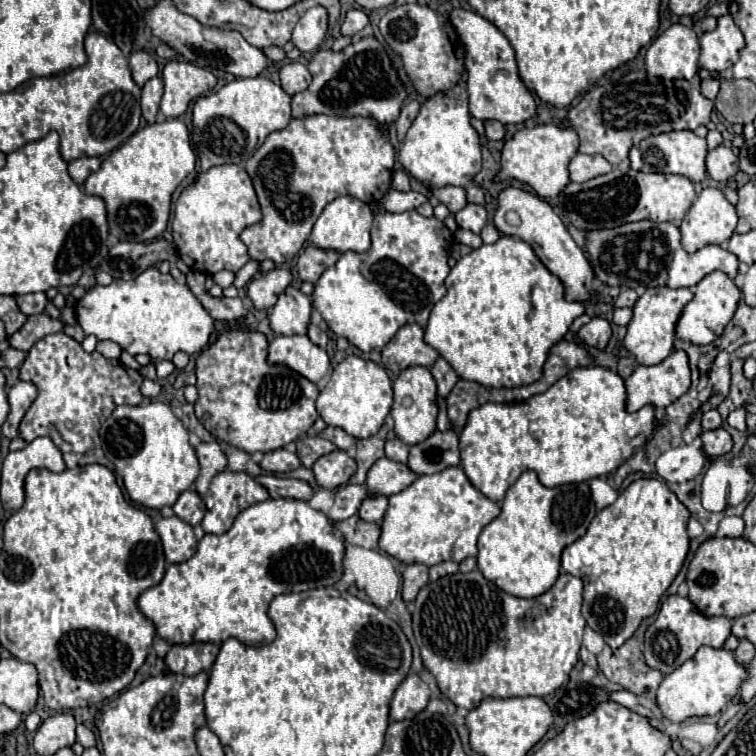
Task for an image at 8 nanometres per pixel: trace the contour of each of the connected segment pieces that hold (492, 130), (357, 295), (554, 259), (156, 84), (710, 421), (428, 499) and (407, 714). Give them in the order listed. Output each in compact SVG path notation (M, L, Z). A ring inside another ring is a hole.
M489 120L489 122L485 122L485 134L489 140L503 140L507 134L507 128L505 128L505 124L501 124L497 120Z
M379 210L375 214L371 228L371 248L363 254L357 252L341 254L339 262L327 268L315 282L313 306L323 316L323 320L327 322L329 330L335 336L345 336L361 352L383 348L391 340L391 334L395 334L395 330L399 330L399 326L405 326L407 322L415 322L417 326L425 328L431 314L431 306L435 306L435 302L439 302L447 292L445 278L451 272L447 262L451 238L453 236L447 230L447 226L435 216L427 218L421 216L417 210L401 214Z
M505 188L499 192L497 196L497 210L493 216L495 228L503 234L509 236L517 236L525 242L531 244L531 248L535 250L537 258L555 274L563 280L565 288L567 288L567 300L581 300L587 302L591 298L591 284L593 284L593 270L589 266L589 260L585 256L585 252L575 244L575 240L569 236L565 224L561 222L561 218L555 214L555 210L545 202L539 200L535 194L525 192L521 188ZM509 210L515 210L521 218L519 226L511 226L505 222L505 214Z
M151 78L145 86L143 86L143 96L141 96L141 110L143 110L143 118L153 124L155 122L155 114L159 110L159 102L163 96L163 80Z
M709 410L709 412L703 414L703 430L715 430L721 424L723 424L723 420L721 420L717 410Z
M449 466L437 474L431 476L419 476L409 488L405 488L399 494L389 496L389 508L385 512L383 524L381 524L381 538L379 548L385 550L389 556L405 562L405 564L425 564L433 566L445 560L461 562L469 556L477 556L477 538L479 532L493 522L499 516L501 508L497 502L485 498L475 486L471 486L469 478L463 474L461 466Z
M409 674L399 688L393 694L391 700L391 718L393 720L403 720L403 718L413 718L415 714L419 714L421 710L425 710L427 702L429 702L429 686L417 676L417 674Z

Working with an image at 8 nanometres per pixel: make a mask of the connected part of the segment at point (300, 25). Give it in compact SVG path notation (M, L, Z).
M313 6L309 8L297 22L295 30L293 30L293 44L301 50L301 52L315 52L319 50L321 42L325 40L327 34L327 10L323 10L323 6Z

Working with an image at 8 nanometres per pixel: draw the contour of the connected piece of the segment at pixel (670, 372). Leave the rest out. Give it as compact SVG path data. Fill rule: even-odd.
M675 350L669 358L655 366L637 366L635 372L625 380L627 386L627 410L637 412L645 404L653 404L655 408L665 408L675 402L681 394L685 394L691 386L691 368L689 358L683 350Z

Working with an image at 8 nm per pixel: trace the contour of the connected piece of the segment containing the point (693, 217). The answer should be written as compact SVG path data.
M705 188L681 222L681 236L683 236L681 244L687 252L697 252L707 244L723 244L731 238L731 234L735 232L735 226L737 226L735 206L727 202L725 194L719 188Z

